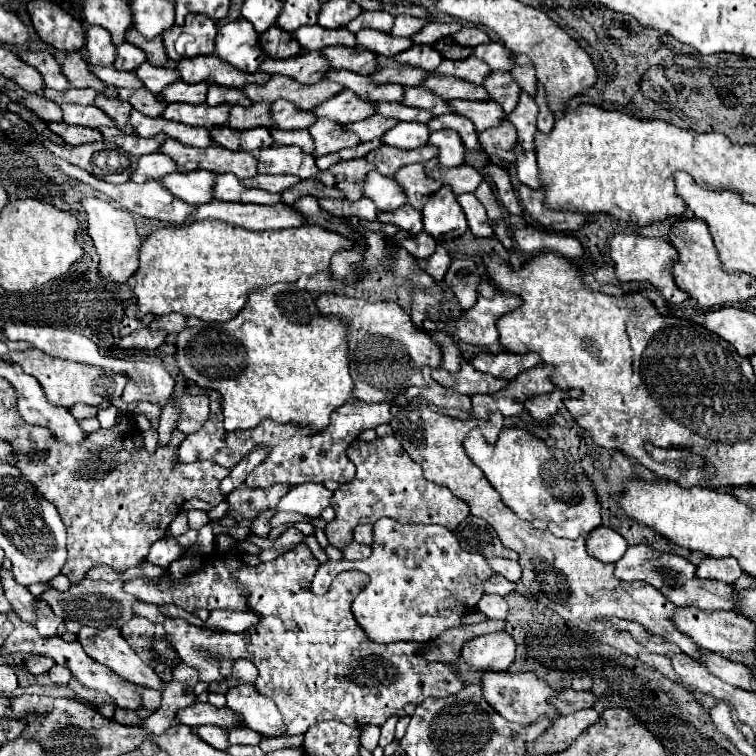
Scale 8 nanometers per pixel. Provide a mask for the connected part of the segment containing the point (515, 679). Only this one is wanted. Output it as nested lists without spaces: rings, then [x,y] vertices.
[[[485,673],[481,679],[483,697],[489,701],[489,705],[507,721],[515,721],[521,725],[529,725],[541,717],[557,717],[557,709],[547,705],[547,699],[555,693],[545,681],[537,679],[533,673]]]

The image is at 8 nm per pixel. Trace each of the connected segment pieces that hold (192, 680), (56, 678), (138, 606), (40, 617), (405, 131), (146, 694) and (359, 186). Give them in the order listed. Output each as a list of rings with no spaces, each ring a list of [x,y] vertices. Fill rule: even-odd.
[[[179,663],[175,669],[173,669],[173,681],[181,681],[189,687],[195,687],[197,685],[197,671],[185,663]]]
[[[55,665],[51,671],[49,671],[49,677],[53,683],[69,683],[73,679],[73,675],[69,673],[67,667],[63,665]]]
[[[135,603],[135,615],[141,615],[141,617],[147,617],[149,621],[163,621],[165,617],[161,615],[159,607],[155,605],[149,605],[149,603]]]
[[[41,599],[35,601],[35,615],[37,615],[37,623],[35,623],[37,631],[43,637],[55,637],[57,635],[57,627],[63,623],[63,619],[57,617],[51,611],[51,607],[45,601],[41,601]]]
[[[397,123],[381,137],[381,141],[399,149],[417,149],[427,145],[427,137],[429,129],[423,123]]]
[[[139,689],[139,695],[143,697],[143,709],[147,711],[157,711],[161,707],[161,691],[155,691],[155,689]]]
[[[365,159],[343,161],[329,167],[329,171],[335,175],[337,189],[341,189],[345,193],[345,199],[349,201],[357,201],[363,197],[363,181],[371,169],[373,165],[367,163]]]

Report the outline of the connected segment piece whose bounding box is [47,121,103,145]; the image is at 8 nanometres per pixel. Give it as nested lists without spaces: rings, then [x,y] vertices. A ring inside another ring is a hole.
[[[51,121],[47,123],[49,129],[59,135],[65,143],[69,145],[81,145],[81,143],[93,143],[93,141],[101,141],[101,133],[99,129],[91,129],[91,127],[73,127],[73,125],[67,125],[63,121]]]

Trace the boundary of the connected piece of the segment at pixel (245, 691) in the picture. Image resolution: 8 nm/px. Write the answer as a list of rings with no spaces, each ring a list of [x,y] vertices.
[[[231,681],[231,687],[227,691],[227,707],[239,711],[245,717],[247,725],[263,737],[279,737],[285,733],[283,719],[275,703],[259,695],[253,685]]]

